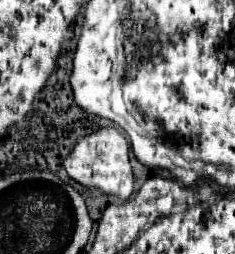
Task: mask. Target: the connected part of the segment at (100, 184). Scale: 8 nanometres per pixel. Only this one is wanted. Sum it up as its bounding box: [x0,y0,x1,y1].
[64,127,134,201]

